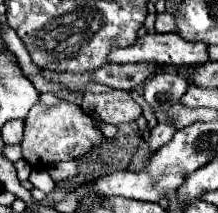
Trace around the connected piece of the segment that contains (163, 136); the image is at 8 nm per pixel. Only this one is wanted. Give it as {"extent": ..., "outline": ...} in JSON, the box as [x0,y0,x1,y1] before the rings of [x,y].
{"extent":[148,123,176,155],"outline":[[[158,123],[152,131],[150,131],[150,145],[148,145],[148,153],[152,155],[152,153],[156,153],[162,145],[166,145],[170,139],[172,139],[172,135],[176,133],[176,129],[174,129],[174,125],[170,125],[170,123]]]}

